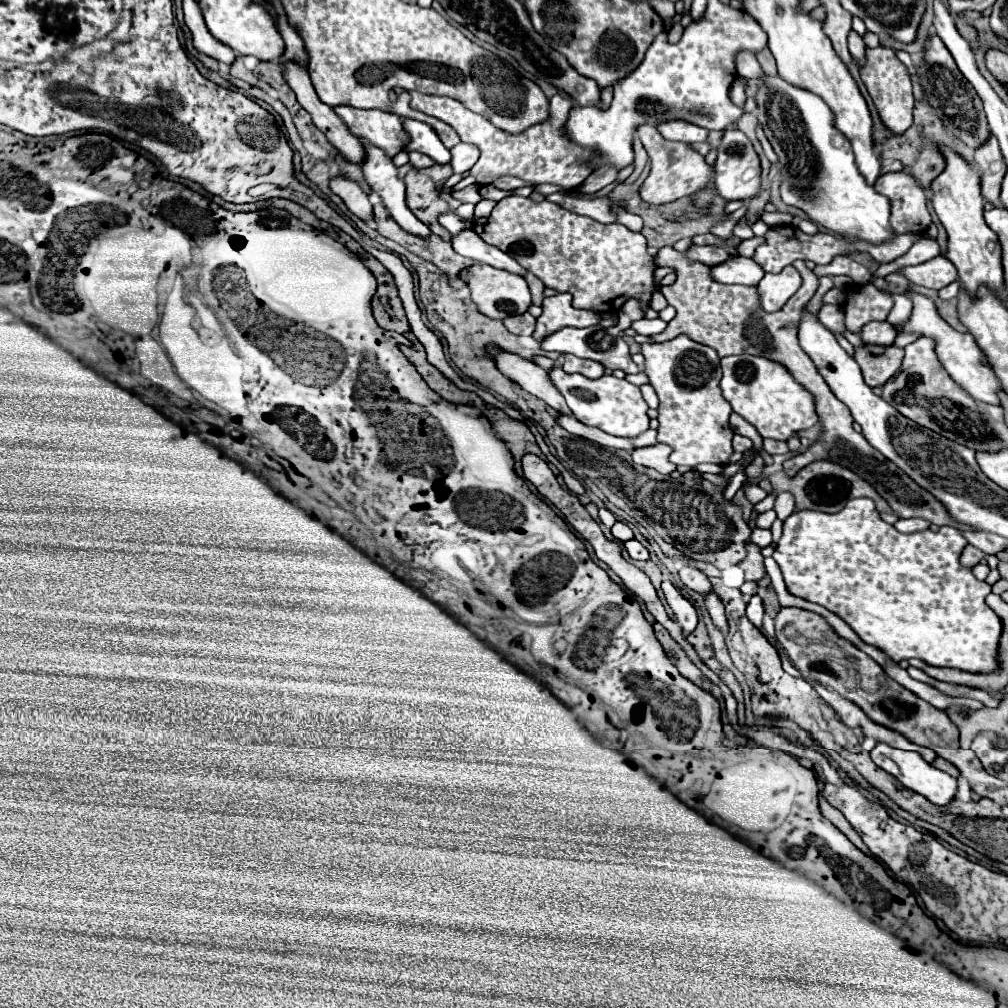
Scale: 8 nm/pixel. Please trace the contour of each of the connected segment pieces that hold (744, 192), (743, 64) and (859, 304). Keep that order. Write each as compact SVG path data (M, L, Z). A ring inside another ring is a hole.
M726 129L716 159L714 187L726 201L750 199L760 189L760 159L750 139L738 129Z
M748 53L740 55L740 59L738 59L738 75L748 77L748 79L756 79L756 77L762 75L762 69L760 69L754 55L748 55Z
M852 285L846 289L846 329L860 333L860 327L868 321L884 321L892 309L892 297L880 293L874 285L866 285L862 291Z

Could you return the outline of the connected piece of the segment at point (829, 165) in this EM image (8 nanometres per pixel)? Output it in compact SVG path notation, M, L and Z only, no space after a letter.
M762 77L766 83L758 91L758 121L764 127L764 133L768 141L772 143L778 165L780 165L780 195L786 205L802 209L814 223L826 227L830 233L842 235L842 237L856 237L860 241L868 241L872 245L882 245L890 239L894 239L894 231L890 225L890 201L884 195L878 195L860 175L854 155L850 149L848 139L836 129L834 125L834 113L830 107L810 91L792 87L790 83L784 83L780 77Z

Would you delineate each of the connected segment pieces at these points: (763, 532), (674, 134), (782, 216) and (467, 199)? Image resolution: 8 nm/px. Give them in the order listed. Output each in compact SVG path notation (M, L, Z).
M754 529L752 531L752 537L750 537L752 543L756 543L758 547L768 547L772 543L772 533L768 529Z
M668 121L668 123L660 123L658 131L670 139L670 141L682 141L682 143L696 143L696 141L706 141L708 139L708 131L684 121Z
M764 211L761 215L761 220L763 220L768 226L777 225L788 225L791 224L793 216L789 213L781 212L766 212Z
M470 185L462 190L455 191L452 193L452 196L458 199L461 203L476 204L483 199L475 188L475 185Z

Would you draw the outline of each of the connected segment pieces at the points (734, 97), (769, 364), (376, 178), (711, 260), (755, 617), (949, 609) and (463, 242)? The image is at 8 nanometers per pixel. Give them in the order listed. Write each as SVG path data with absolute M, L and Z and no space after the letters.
M738 78L734 80L734 83L732 84L730 90L732 90L730 91L731 101L735 105L743 108L746 102L746 96L744 93L744 86L738 81Z
M730 355L720 359L722 365L722 395L736 413L748 419L762 437L786 441L800 429L810 429L818 423L816 403L812 393L802 387L792 373L778 361L762 355Z
M368 143L368 163L364 163L362 171L370 189L382 197L390 217L406 233L416 235L420 239L428 239L430 229L406 205L406 187L404 187L404 181L398 179L398 171L392 159L384 155L384 151Z
M692 245L688 249L690 259L708 263L708 265L720 265L724 261L728 261L730 257L736 257L738 251L734 247L712 247L712 245L704 245L704 247L696 247Z
M754 595L752 599L750 599L750 603L748 603L748 619L756 625L756 627L760 627L760 623L762 623L762 615L764 615L764 605L762 605L762 599L760 599L760 595Z
M850 499L840 513L794 511L784 521L784 533L772 557L780 565L790 593L824 605L842 617L864 643L876 645L896 663L918 657L934 667L992 673L1000 667L998 641L1002 621L984 601L992 585L978 581L958 561L966 545L968 541L954 527L940 527L936 533L926 529L904 535L882 521L872 499Z
M462 229L458 235L454 235L452 247L458 255L468 257L472 261L486 263L486 265L492 265L492 267L498 267L498 269L506 269L506 271L518 273L518 275L526 273L526 269L520 267L510 255L488 245L474 229Z

